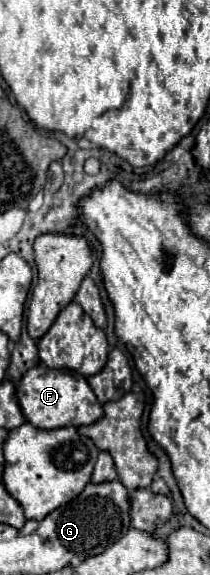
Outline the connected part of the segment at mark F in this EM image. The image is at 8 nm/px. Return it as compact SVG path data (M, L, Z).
M43 363L29 369L17 387L19 405L25 419L37 429L59 429L59 427L81 427L91 425L103 417L103 405L95 397L87 379L81 373L67 369L51 369Z

